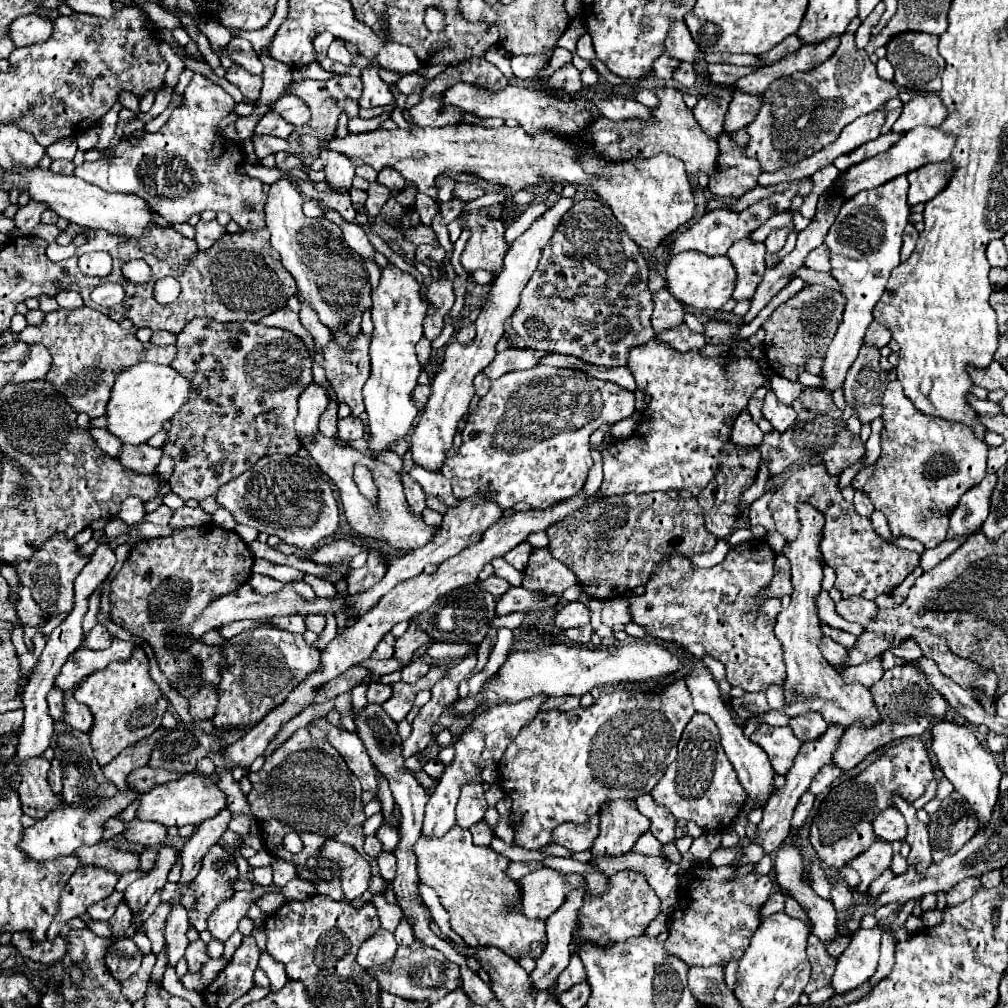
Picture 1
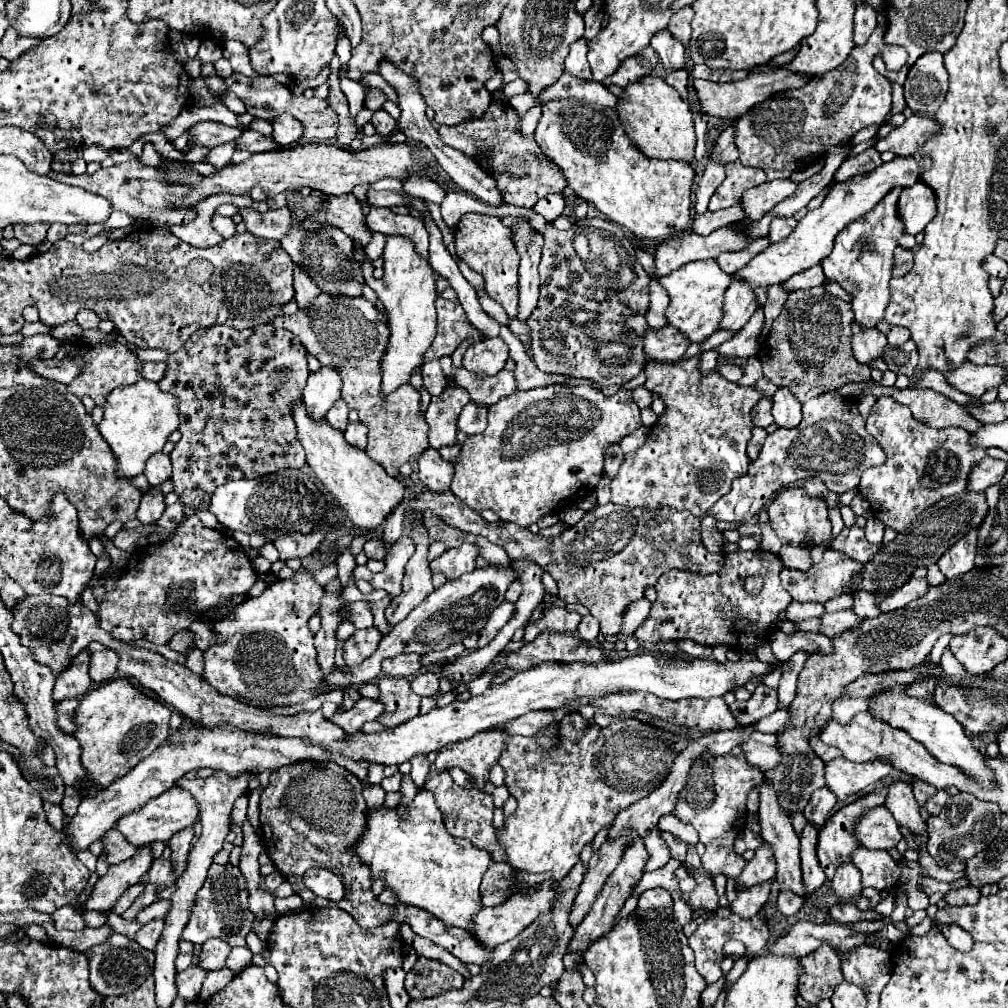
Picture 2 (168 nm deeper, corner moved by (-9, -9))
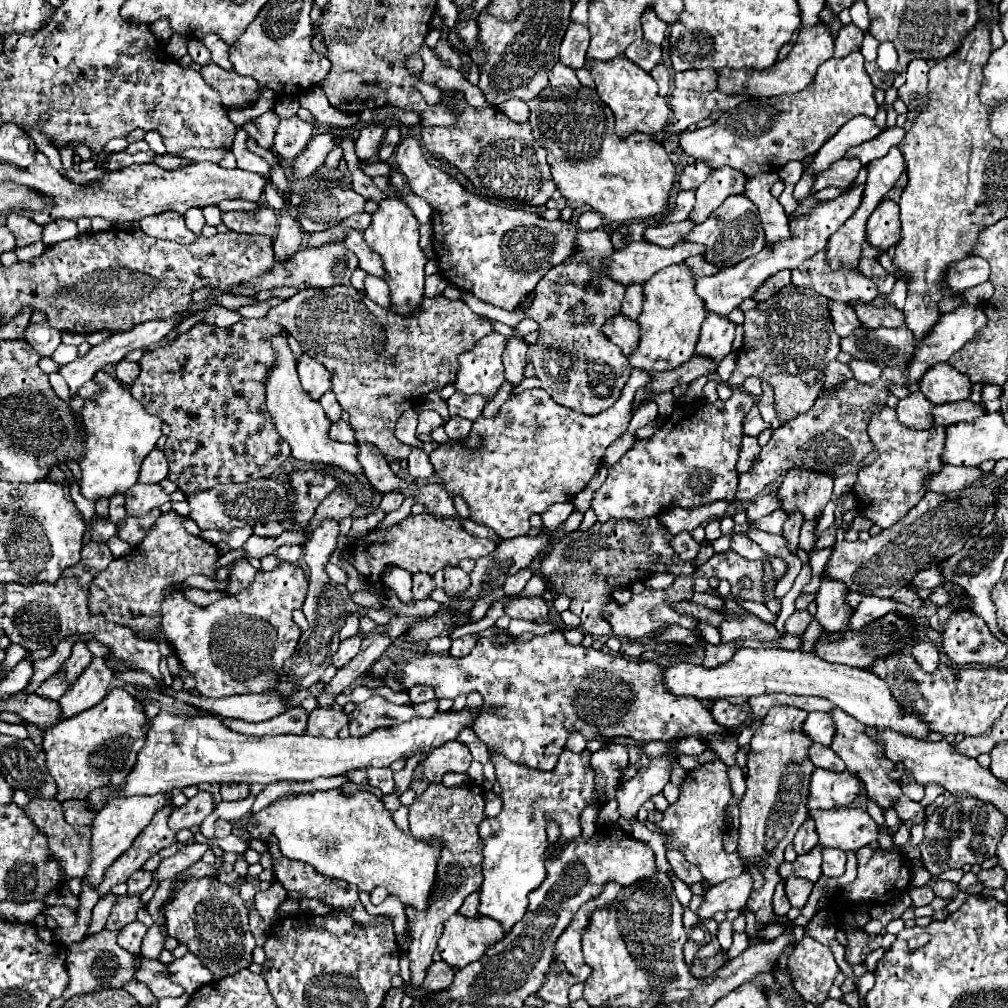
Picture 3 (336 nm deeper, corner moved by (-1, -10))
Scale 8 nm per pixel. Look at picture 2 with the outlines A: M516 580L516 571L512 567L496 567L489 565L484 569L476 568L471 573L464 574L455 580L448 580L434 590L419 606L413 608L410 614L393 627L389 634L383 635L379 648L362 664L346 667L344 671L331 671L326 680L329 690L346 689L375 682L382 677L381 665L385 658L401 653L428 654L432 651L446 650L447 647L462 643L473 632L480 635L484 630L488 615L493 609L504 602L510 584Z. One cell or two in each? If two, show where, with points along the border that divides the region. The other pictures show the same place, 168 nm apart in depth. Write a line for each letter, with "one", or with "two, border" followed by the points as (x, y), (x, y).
A: one

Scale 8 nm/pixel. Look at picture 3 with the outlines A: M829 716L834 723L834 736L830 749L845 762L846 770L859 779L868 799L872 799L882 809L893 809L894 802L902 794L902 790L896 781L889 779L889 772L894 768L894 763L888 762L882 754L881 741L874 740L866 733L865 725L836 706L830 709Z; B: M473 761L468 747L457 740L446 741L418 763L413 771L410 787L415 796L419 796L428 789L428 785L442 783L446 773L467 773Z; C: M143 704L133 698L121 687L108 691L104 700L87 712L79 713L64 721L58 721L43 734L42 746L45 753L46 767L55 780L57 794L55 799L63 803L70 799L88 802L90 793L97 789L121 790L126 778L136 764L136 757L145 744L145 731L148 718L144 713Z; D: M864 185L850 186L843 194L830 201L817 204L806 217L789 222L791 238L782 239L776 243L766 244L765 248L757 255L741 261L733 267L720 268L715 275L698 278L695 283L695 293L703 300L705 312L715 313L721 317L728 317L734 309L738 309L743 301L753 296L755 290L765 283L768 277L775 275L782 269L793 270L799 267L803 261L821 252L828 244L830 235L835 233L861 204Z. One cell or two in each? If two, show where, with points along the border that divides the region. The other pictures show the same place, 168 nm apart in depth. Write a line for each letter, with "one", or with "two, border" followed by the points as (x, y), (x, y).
A: one
B: one
C: one
D: one

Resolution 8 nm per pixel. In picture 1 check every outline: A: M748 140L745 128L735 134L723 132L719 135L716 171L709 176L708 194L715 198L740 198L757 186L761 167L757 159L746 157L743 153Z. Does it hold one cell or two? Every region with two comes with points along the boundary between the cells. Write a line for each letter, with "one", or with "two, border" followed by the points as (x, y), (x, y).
A: one

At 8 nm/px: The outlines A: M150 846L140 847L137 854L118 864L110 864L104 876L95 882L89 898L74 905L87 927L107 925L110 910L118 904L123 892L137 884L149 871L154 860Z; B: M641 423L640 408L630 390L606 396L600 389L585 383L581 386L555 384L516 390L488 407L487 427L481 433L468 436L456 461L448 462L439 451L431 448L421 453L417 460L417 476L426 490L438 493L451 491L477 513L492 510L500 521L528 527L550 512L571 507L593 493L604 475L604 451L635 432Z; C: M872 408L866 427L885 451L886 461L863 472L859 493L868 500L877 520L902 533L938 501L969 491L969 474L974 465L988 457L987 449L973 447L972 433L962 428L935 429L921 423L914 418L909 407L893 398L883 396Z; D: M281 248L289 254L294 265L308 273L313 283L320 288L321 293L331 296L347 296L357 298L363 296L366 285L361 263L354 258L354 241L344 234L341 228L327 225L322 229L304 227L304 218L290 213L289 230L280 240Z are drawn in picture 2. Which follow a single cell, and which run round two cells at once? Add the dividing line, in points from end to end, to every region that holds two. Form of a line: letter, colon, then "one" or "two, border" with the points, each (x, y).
A: two, border (108, 912), (106, 910), (90, 910), (81, 914)
B: two, border (453, 462), (452, 476), (450, 490)
C: one
D: one

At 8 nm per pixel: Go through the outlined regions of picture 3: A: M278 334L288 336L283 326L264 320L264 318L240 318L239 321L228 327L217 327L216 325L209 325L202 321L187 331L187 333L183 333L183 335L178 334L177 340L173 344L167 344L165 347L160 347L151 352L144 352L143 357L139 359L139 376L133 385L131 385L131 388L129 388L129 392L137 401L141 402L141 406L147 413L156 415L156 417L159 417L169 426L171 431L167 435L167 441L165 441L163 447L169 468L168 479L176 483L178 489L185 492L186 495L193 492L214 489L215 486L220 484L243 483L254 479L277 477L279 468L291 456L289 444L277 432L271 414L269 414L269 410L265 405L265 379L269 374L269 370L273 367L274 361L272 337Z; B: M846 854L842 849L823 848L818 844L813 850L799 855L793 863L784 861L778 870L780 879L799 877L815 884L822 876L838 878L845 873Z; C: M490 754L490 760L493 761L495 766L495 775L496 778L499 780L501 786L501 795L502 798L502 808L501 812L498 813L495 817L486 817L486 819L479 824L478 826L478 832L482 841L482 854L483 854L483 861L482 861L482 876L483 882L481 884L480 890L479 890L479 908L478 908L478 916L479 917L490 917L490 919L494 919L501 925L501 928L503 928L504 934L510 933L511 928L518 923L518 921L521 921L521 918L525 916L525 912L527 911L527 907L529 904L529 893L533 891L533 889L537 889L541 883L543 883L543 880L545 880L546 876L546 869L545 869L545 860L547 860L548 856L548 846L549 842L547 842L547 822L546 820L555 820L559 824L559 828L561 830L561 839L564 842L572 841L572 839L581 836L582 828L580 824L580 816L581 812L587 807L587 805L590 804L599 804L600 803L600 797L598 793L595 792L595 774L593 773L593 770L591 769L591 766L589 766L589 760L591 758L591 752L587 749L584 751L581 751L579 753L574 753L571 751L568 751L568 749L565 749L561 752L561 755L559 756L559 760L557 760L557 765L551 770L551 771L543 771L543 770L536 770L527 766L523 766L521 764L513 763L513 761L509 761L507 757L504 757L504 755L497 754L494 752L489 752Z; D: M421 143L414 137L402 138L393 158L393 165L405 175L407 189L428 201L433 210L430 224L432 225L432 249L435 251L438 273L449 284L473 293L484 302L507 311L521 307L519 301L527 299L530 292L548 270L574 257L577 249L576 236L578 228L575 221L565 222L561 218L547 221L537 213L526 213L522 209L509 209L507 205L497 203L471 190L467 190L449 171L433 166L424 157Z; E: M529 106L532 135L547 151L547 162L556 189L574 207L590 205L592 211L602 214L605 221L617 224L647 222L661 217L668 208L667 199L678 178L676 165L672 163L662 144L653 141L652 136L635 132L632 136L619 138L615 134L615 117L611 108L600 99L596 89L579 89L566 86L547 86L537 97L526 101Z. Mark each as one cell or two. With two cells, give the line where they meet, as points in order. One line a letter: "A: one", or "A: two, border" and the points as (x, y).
A: one
B: two, border (824, 848), (821, 851), (820, 864), (822, 875)
C: one
D: one
E: one

